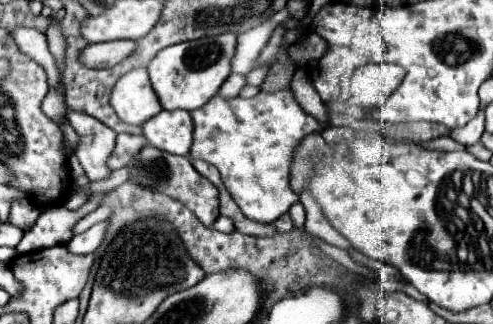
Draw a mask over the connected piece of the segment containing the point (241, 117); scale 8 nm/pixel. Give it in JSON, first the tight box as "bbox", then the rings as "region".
{"bbox":[189,89,327,225],"region":[[[281,89],[277,93],[259,91],[251,99],[225,99],[217,93],[207,105],[203,105],[203,109],[191,111],[191,119],[193,145],[189,157],[203,159],[217,167],[225,189],[243,215],[267,225],[285,215],[289,207],[299,201],[299,195],[289,185],[297,145],[303,137],[321,133],[327,127],[299,107],[291,89]]]}

